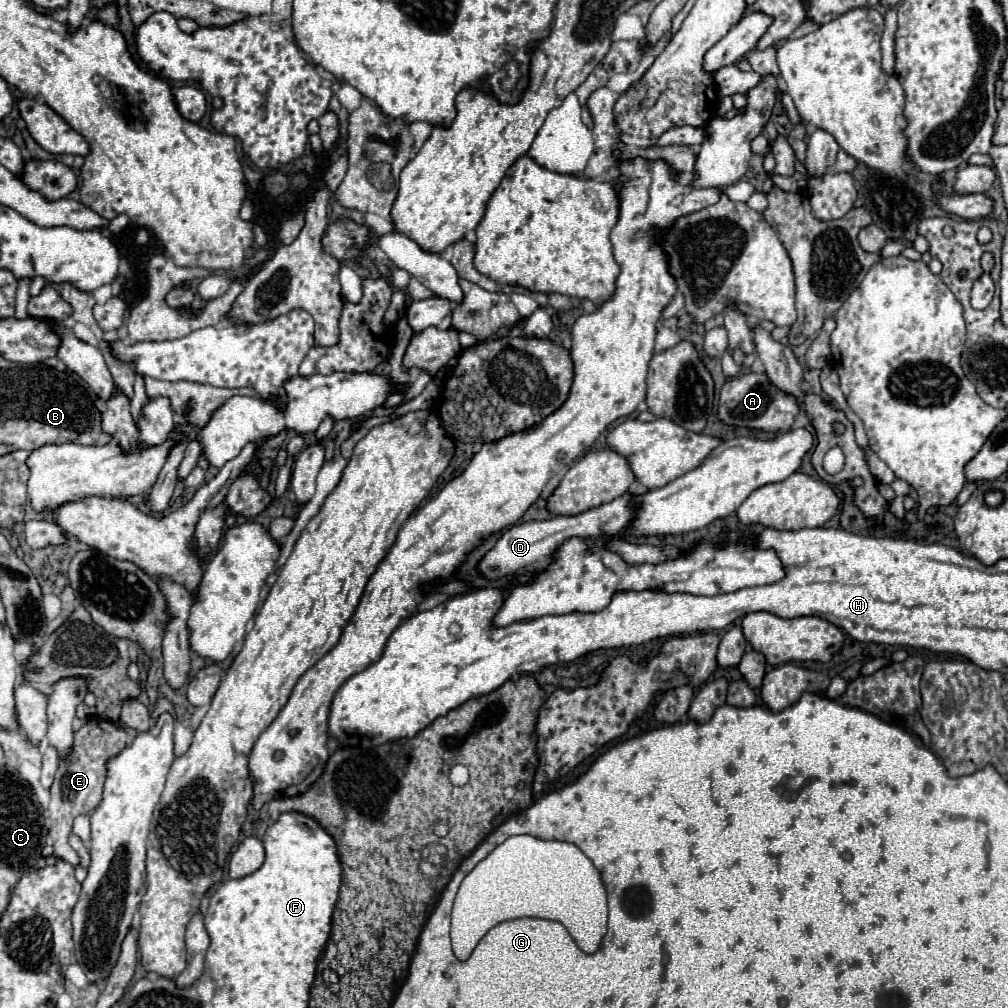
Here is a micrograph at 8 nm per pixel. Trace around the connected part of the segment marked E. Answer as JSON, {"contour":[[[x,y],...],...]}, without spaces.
{"contour":[[[91,717],[77,733],[73,741],[71,753],[67,753],[57,767],[55,781],[51,785],[51,803],[49,803],[49,817],[53,819],[53,847],[55,847],[55,857],[69,861],[71,865],[79,863],[79,855],[75,849],[69,845],[69,835],[71,835],[71,825],[73,819],[81,813],[91,813],[103,793],[103,777],[105,777],[105,763],[107,757],[113,757],[119,753],[119,749],[125,747],[125,729],[117,727],[113,721],[103,719],[103,717]]]}

